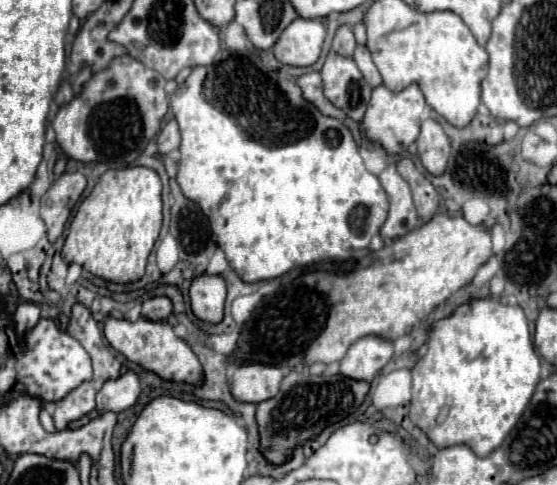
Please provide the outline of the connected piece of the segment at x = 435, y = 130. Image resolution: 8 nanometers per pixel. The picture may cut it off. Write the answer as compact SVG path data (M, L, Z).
M435 119L423 121L421 133L417 139L417 155L423 167L431 175L441 175L445 171L449 153L451 153L451 141L445 135L443 127Z

